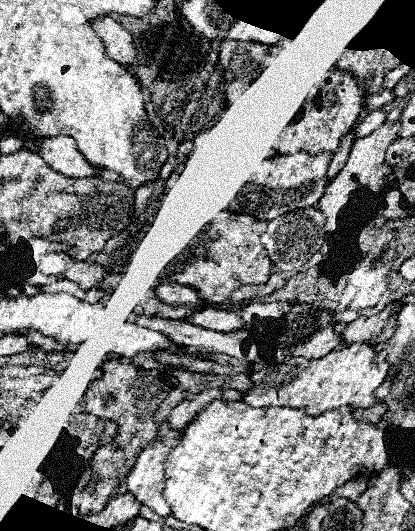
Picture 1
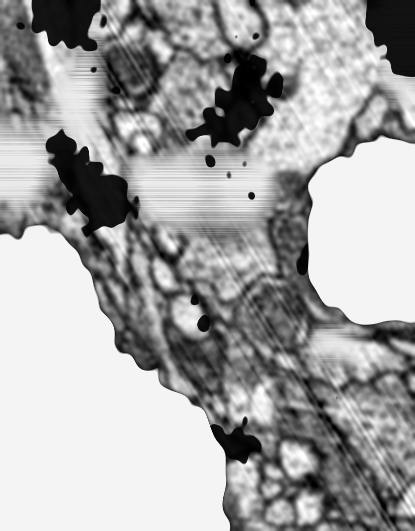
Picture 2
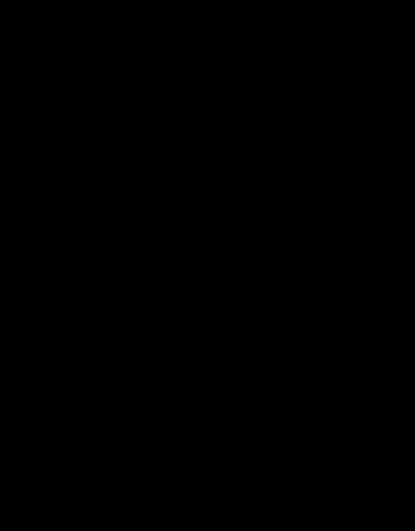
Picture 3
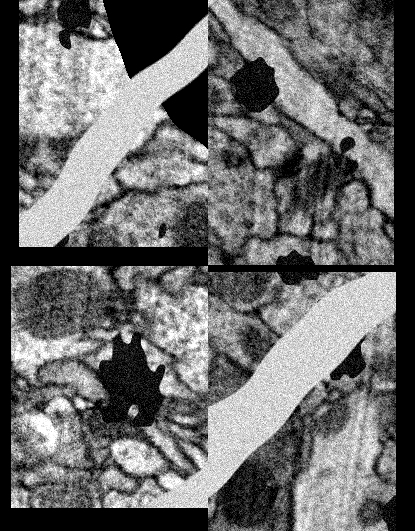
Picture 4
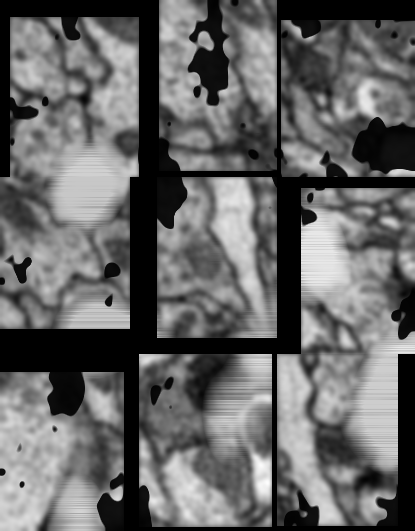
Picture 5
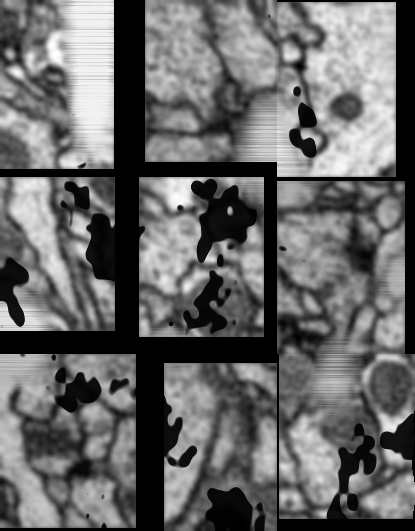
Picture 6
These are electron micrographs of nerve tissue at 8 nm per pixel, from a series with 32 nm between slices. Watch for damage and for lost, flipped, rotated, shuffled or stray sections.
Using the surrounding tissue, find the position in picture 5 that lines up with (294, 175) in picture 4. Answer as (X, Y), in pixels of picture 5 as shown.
(372, 467)

